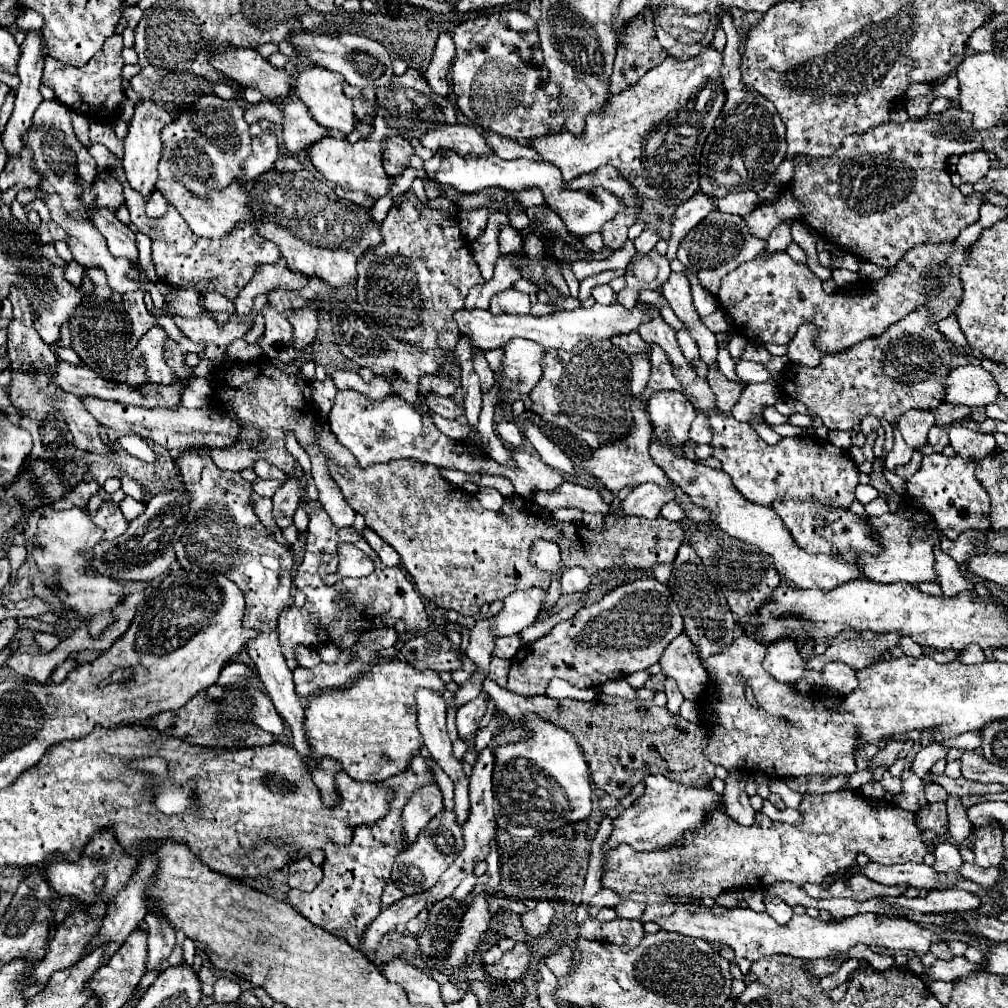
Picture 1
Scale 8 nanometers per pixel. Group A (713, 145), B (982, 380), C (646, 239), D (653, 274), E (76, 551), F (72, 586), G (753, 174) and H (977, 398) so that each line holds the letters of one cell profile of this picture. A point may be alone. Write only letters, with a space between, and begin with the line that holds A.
A G
B H
C
D
E F

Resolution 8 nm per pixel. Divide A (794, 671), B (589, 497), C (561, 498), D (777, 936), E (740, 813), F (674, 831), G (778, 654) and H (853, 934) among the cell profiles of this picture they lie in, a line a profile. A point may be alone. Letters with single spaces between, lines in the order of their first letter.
A G
B C
D H
E
F

